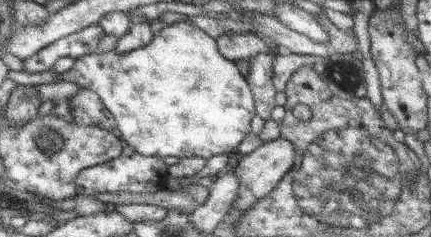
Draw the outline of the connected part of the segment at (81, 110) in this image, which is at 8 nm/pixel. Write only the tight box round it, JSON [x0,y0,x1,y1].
[67,87,121,139]

